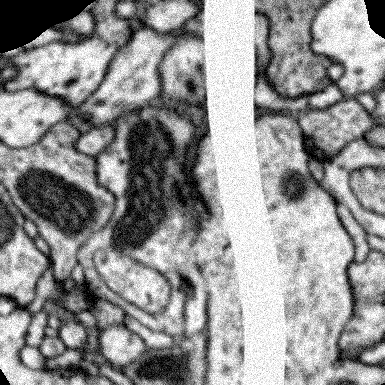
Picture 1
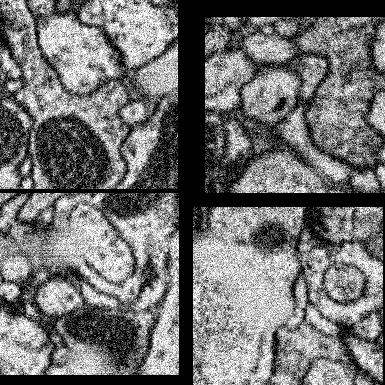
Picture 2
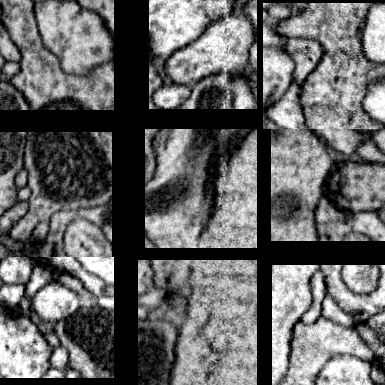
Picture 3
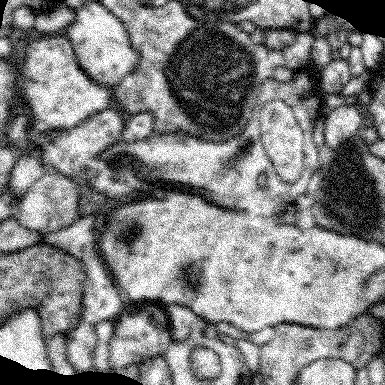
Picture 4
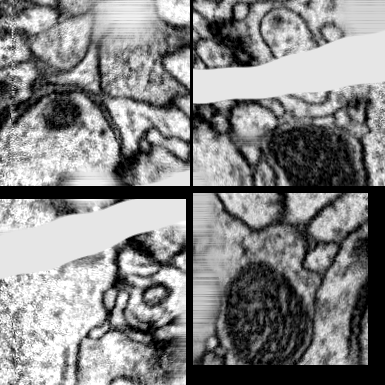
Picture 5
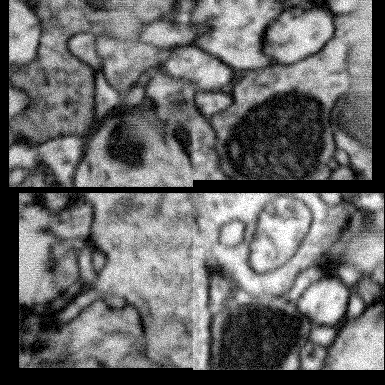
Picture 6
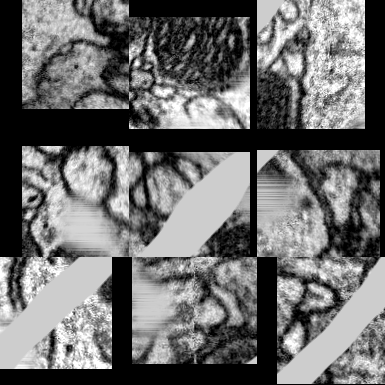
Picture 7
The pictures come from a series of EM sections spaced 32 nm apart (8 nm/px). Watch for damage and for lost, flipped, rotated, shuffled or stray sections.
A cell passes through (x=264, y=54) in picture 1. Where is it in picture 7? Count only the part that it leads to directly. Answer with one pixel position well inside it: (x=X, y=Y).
(x=320, y=297)

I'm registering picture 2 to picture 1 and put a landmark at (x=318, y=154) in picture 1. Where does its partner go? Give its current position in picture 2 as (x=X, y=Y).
(x=316, y=230)

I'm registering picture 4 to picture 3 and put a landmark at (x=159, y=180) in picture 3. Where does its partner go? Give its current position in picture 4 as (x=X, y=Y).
(x=219, y=151)

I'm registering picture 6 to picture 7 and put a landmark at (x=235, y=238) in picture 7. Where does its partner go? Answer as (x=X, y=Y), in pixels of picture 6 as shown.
(x=284, y=324)

